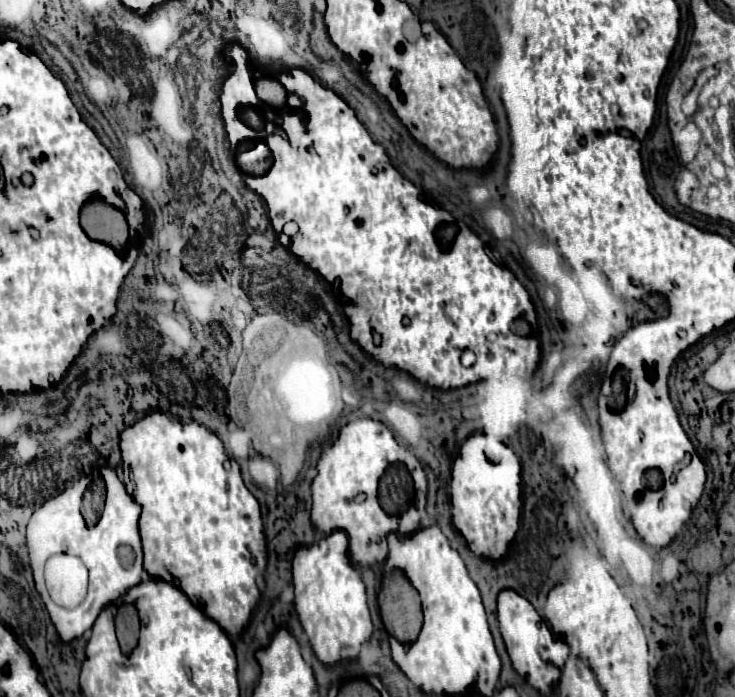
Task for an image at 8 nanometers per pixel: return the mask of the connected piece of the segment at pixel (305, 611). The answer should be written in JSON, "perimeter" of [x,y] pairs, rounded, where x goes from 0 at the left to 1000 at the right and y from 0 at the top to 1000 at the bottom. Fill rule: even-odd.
{"perimeter":[[[454,762],[452,768],[435,773],[433,782],[424,785],[408,785],[400,796],[397,805],[397,836],[400,836],[400,871],[405,879],[405,891],[414,902],[414,908],[422,917],[424,934],[435,945],[441,957],[454,957],[465,948],[484,945],[493,925],[506,914],[509,897],[501,879],[501,865],[498,865],[498,848],[495,836],[490,831],[487,816],[473,805],[473,770],[468,762]]]}

